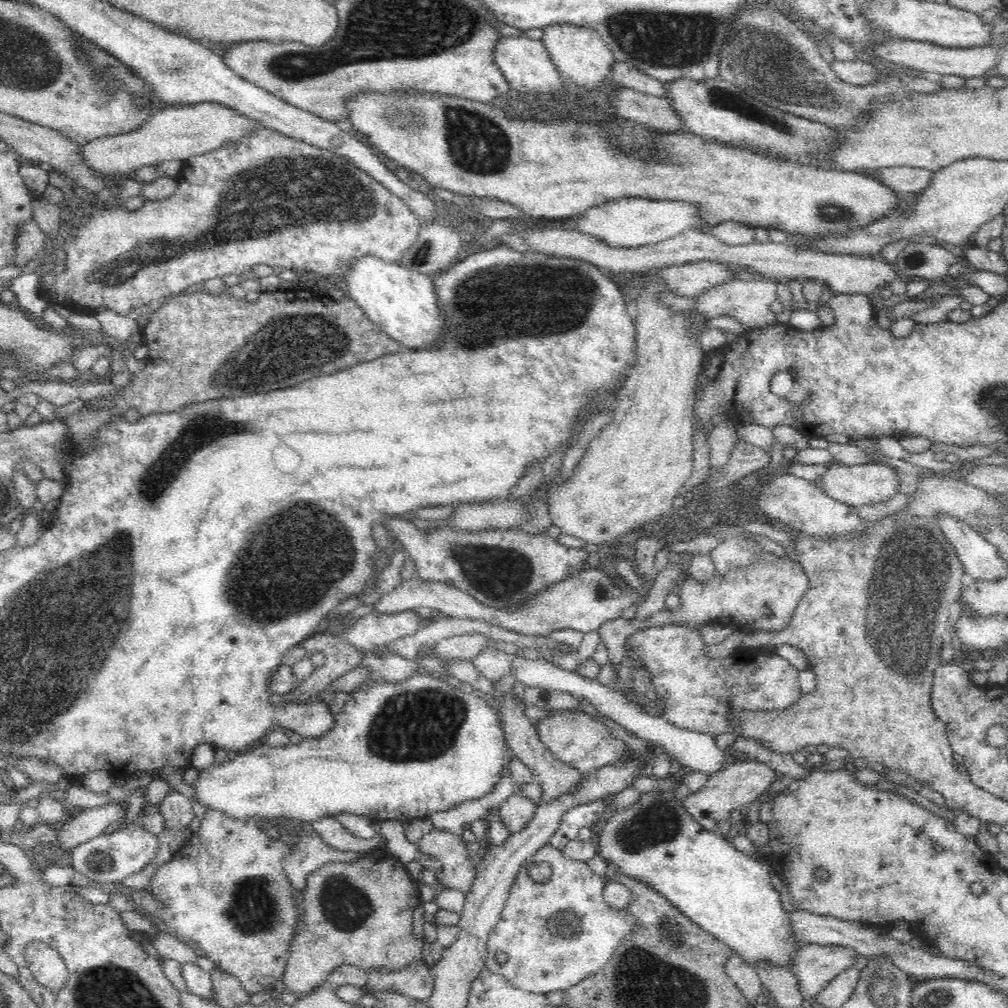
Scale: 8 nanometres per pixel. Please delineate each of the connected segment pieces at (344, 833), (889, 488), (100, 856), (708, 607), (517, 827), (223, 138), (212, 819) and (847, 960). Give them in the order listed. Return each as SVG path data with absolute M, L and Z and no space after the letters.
M334 817L320 818L311 825L318 836L336 850L351 850L365 854L376 851L376 849L387 848L387 840L382 836L377 835L369 839L356 837Z
M833 461L822 478L822 483L819 485L828 496L856 508L862 504L880 504L901 494L901 481L898 473L886 463L872 461L868 464L858 464L858 466L846 466Z
M139 822L128 824L124 829L118 829L110 834L102 833L95 836L92 840L87 840L84 844L78 844L76 848L70 850L70 858L72 858L72 867L80 874L86 876L94 885L104 888L112 887L117 883L123 883L132 875L144 870L144 867L158 854L160 843L156 838L156 834L148 832Z
M763 552L763 556L751 563L751 566L732 570L722 578L717 577L710 582L697 581L686 573L679 584L678 609L660 612L646 621L636 619L628 621L623 618L608 620L599 628L597 635L606 646L608 660L623 661L628 636L652 626L676 624L701 630L710 623L718 623L745 633L782 632L790 624L794 610L808 588L810 588L808 576L796 558L778 558L774 554Z
M517 787L516 792L498 806L498 816L511 834L516 834L528 826L528 822L535 815L536 808L537 802L524 797Z
M206 101L190 106L162 106L140 128L132 130L133 132L97 139L86 147L82 147L82 159L86 161L86 165L90 165L94 171L98 171L107 178L124 174L131 175L143 166L155 165L167 160L188 161L190 156L206 154L218 148L236 145L245 137L252 137L258 128L263 128L258 121L254 121L254 119L250 119L218 102Z
M206 808L199 831L192 835L189 844L156 870L147 887L156 899L164 901L160 913L173 934L199 946L203 956L213 961L217 969L236 976L242 987L256 997L278 990L296 926L302 924L300 916L304 917L304 911L296 906L303 900L303 889L292 887L284 871L284 856L290 852L290 845L279 838L268 838L265 828L257 824L252 818L238 820Z
M804 944L798 948L790 970L799 980L802 997L813 1001L837 975L855 966L858 955L854 949L837 944Z

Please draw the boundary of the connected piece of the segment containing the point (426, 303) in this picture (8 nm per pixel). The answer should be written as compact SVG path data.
M375 256L352 259L342 271L345 271L341 278L346 283L346 296L354 300L388 336L408 349L437 345L437 340L442 336L443 322L432 277Z

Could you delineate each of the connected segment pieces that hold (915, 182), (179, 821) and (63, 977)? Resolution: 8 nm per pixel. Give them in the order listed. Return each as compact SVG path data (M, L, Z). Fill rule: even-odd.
M892 166L890 168L876 168L876 170L876 179L886 187L890 187L898 195L898 198L913 193L920 194L934 180L934 171L925 168Z
M170 791L170 794L163 798L160 809L165 820L165 830L168 832L186 830L195 816L192 802L177 792Z
M41 940L26 944L24 958L28 969L36 982L46 987L48 991L59 992L69 978L69 971L61 954L56 949L46 945Z

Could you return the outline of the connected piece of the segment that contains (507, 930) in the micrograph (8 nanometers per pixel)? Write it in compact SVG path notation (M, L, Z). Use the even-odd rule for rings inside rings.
M550 844L539 848L520 866L499 921L491 928L487 940L485 968L490 973L504 977L510 985L537 994L564 991L602 970L610 962L610 957L623 938L635 929L636 924L636 919L625 908L610 908L605 903L603 888L606 879L596 875L586 865L586 861L566 859L562 849ZM541 862L549 862L552 868L550 879L546 883L535 882L530 877L530 866Z

